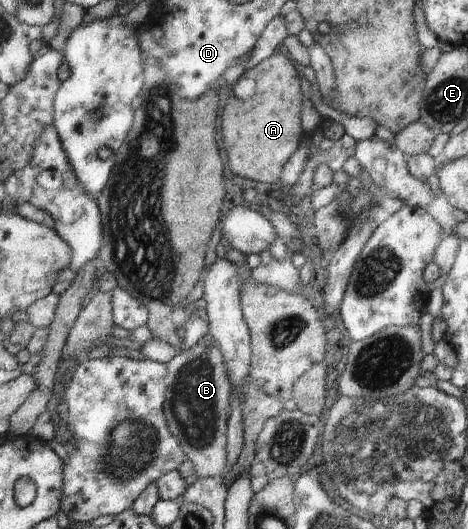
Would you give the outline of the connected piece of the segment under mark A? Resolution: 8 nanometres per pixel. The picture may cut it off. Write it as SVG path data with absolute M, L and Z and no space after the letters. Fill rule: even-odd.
M283 54L271 55L255 68L245 70L241 76L254 80L255 93L245 102L233 94L226 100L222 114L222 141L228 153L228 166L239 177L272 185L281 180L283 166L301 144L302 78L299 78L295 64Z

